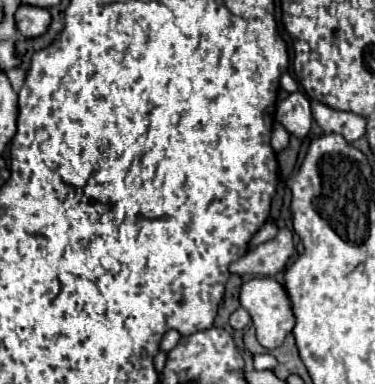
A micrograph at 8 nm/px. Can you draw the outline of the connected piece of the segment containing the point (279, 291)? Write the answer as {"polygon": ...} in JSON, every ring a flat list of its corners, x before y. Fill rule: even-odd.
{"polygon":[[256,277,252,281,246,281,242,285,240,303,250,313,252,323,254,323,254,329,256,329,256,337,258,337,260,345,264,345,266,349,280,347,282,341,284,341,284,337,288,333,292,333,294,323,296,323,296,317,292,313,292,307,290,307,290,299,288,299,286,289,276,279,272,279,272,277]]}

